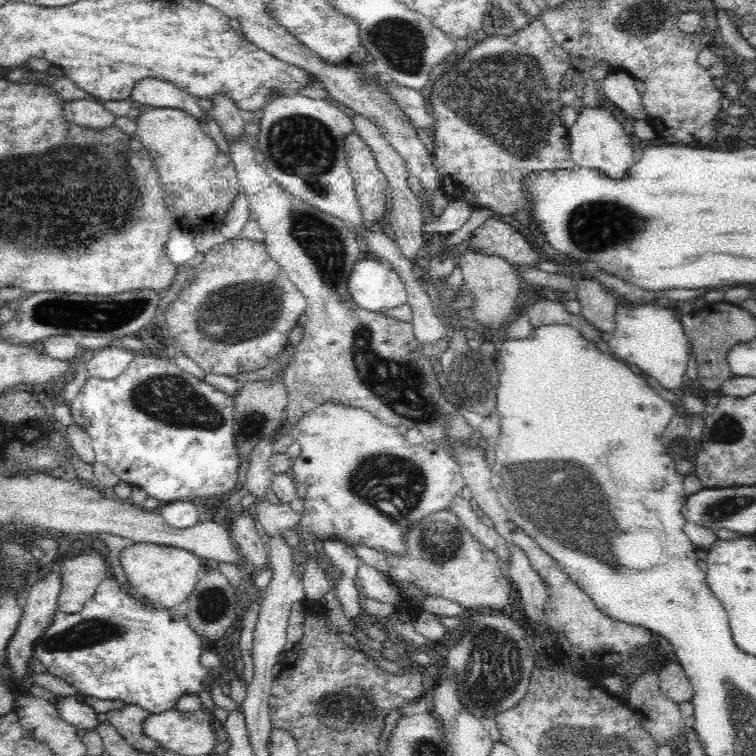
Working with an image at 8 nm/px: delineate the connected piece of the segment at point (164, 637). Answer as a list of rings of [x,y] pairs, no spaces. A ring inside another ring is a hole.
[[[108,575],[80,612],[68,614],[58,610],[32,649],[34,658],[46,666],[48,673],[65,680],[80,693],[100,700],[122,700],[126,705],[145,708],[149,714],[159,714],[174,709],[180,696],[208,688],[216,673],[200,664],[200,654],[207,646],[206,640],[190,627],[186,616],[178,615],[174,607],[161,607],[134,593],[126,593],[118,581]]]

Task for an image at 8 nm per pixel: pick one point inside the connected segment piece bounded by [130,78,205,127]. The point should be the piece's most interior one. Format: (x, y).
(154, 92)

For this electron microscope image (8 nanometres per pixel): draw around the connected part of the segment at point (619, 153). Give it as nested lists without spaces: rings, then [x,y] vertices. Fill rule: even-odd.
[[[596,106],[580,108],[576,122],[568,128],[568,132],[571,159],[578,167],[596,168],[607,174],[608,178],[612,178],[612,180],[620,180],[628,174],[628,166],[632,166],[634,163],[634,145],[630,135],[612,117],[609,110]]]

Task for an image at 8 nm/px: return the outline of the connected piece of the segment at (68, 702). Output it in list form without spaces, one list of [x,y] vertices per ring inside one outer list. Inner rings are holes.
[[[58,696],[56,699],[56,709],[67,724],[73,725],[80,733],[97,729],[100,723],[92,707],[72,696]]]

